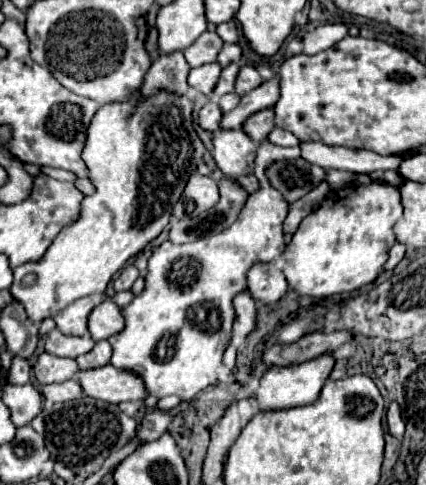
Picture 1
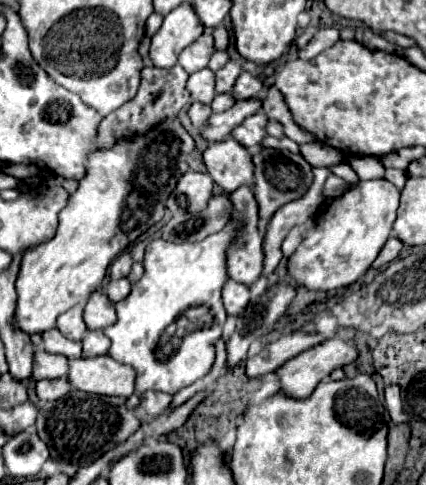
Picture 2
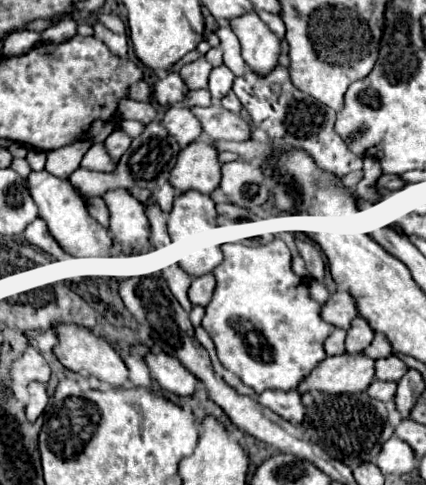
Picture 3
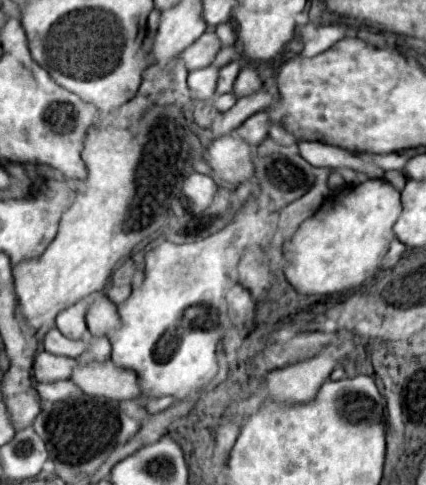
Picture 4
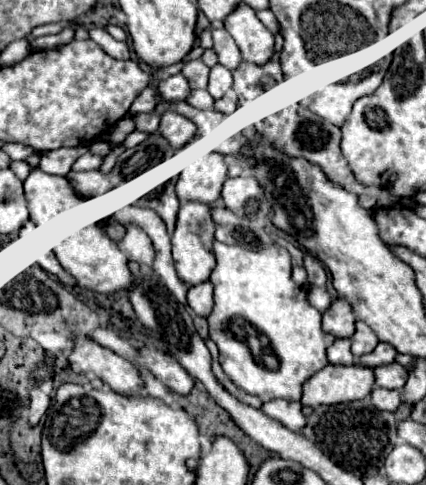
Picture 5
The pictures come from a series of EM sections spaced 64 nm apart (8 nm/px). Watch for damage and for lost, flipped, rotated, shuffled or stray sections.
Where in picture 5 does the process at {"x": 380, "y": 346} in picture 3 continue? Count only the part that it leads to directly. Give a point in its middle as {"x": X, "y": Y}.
{"x": 384, "y": 355}

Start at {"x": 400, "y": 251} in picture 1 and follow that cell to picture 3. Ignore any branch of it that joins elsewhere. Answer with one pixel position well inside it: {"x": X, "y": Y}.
{"x": 36, "y": 234}

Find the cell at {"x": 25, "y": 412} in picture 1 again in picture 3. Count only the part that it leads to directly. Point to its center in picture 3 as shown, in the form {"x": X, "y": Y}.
{"x": 423, "y": 439}

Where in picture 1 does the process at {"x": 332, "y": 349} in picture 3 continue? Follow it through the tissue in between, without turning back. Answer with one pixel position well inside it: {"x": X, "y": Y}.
{"x": 100, "y": 355}

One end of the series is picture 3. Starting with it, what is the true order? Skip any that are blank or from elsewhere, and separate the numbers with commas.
3, 5, 2, 4, 1

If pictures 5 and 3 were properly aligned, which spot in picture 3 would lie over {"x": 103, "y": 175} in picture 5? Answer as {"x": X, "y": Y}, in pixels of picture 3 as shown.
{"x": 105, "y": 172}

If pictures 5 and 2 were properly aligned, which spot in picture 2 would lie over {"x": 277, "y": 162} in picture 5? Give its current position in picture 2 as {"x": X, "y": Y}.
{"x": 153, "y": 154}

